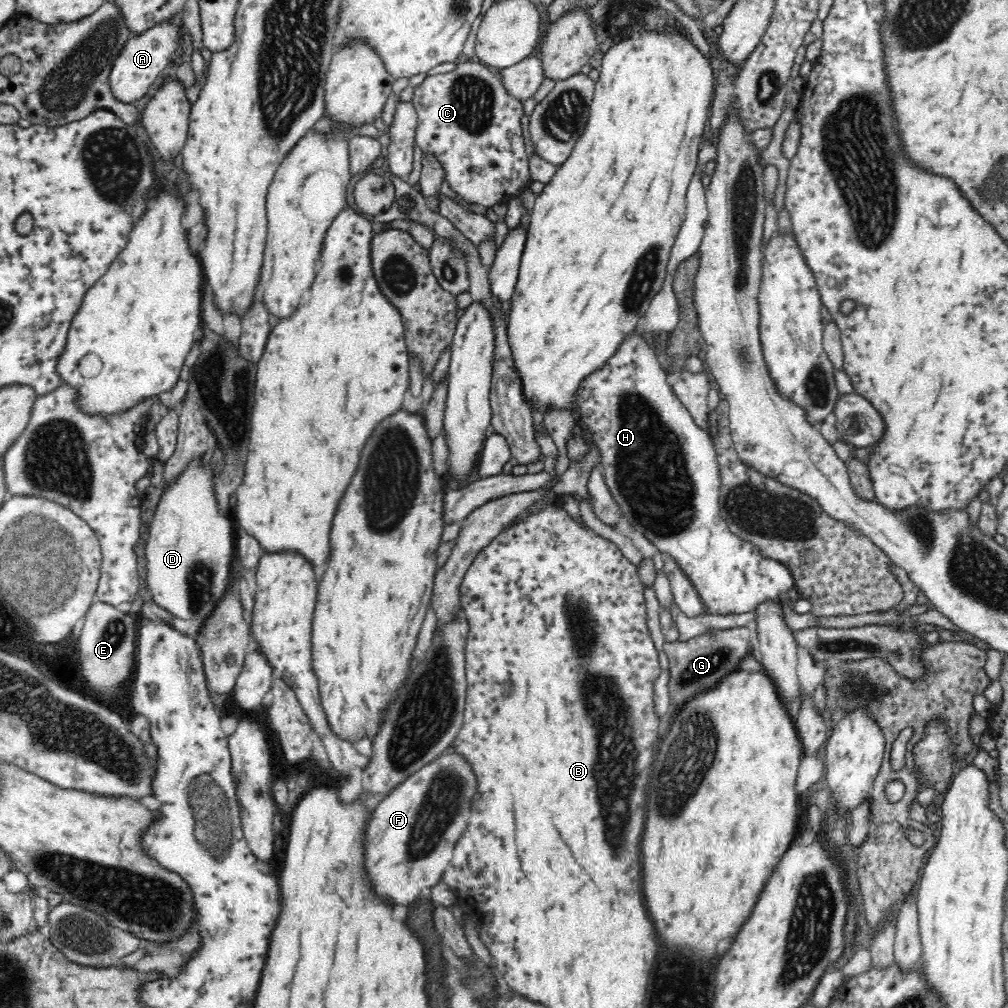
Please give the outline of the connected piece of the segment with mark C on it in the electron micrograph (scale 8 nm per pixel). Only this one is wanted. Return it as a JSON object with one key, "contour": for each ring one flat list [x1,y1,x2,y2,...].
{"contour":[[462,62,457,64,450,72,440,73,437,75,428,74,416,88,414,88,414,96,411,99,411,103,417,112,418,126,416,128,416,142,424,153,432,153,438,157,440,163,444,167,446,173,446,190,450,193,460,195,462,199,468,201,468,203,479,204,484,207,492,207,502,200,510,200,513,197,519,197,524,190,530,188,533,178,529,169,528,154,524,149,524,138,522,137,522,116,524,116,524,108,522,108,522,99,518,99,516,95,512,95,504,83,500,80,499,72,492,72,490,66,480,62]]}

